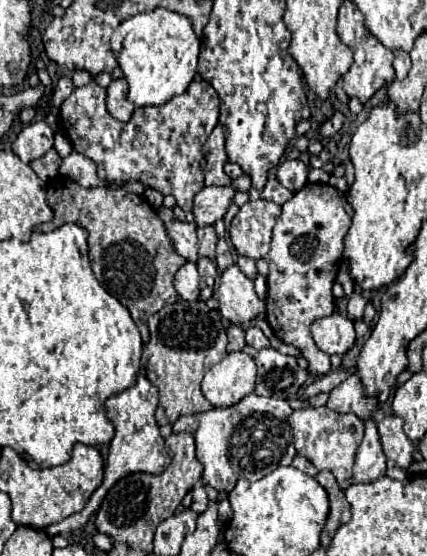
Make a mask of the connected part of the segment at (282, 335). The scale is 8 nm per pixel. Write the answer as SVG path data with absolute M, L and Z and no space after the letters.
M306 184L282 204L282 214L272 230L270 250L264 256L270 268L266 320L282 342L302 352L308 360L310 376L324 376L330 372L330 356L320 352L314 344L310 324L336 310L332 284L342 262L342 238L350 228L350 216L344 210L344 202L344 194L330 184Z

